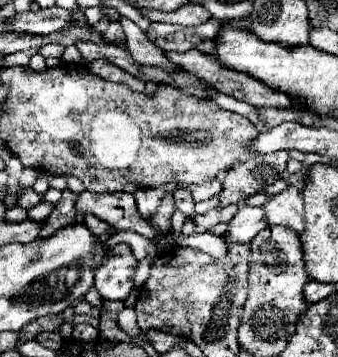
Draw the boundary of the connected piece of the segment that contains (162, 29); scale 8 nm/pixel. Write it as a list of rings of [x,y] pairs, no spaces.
[[[208,19],[198,27],[182,27],[182,25],[166,25],[166,23],[150,23],[146,37],[164,51],[190,51],[198,47],[202,41],[212,39],[220,29],[220,21]]]

